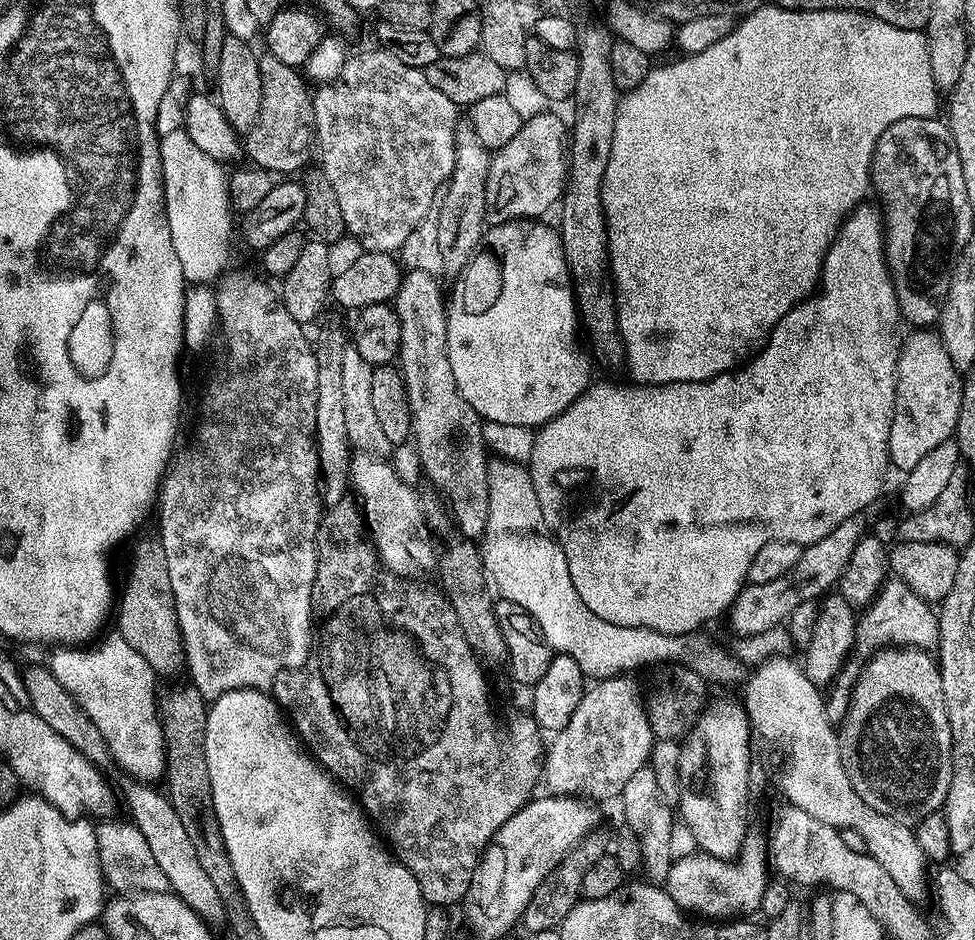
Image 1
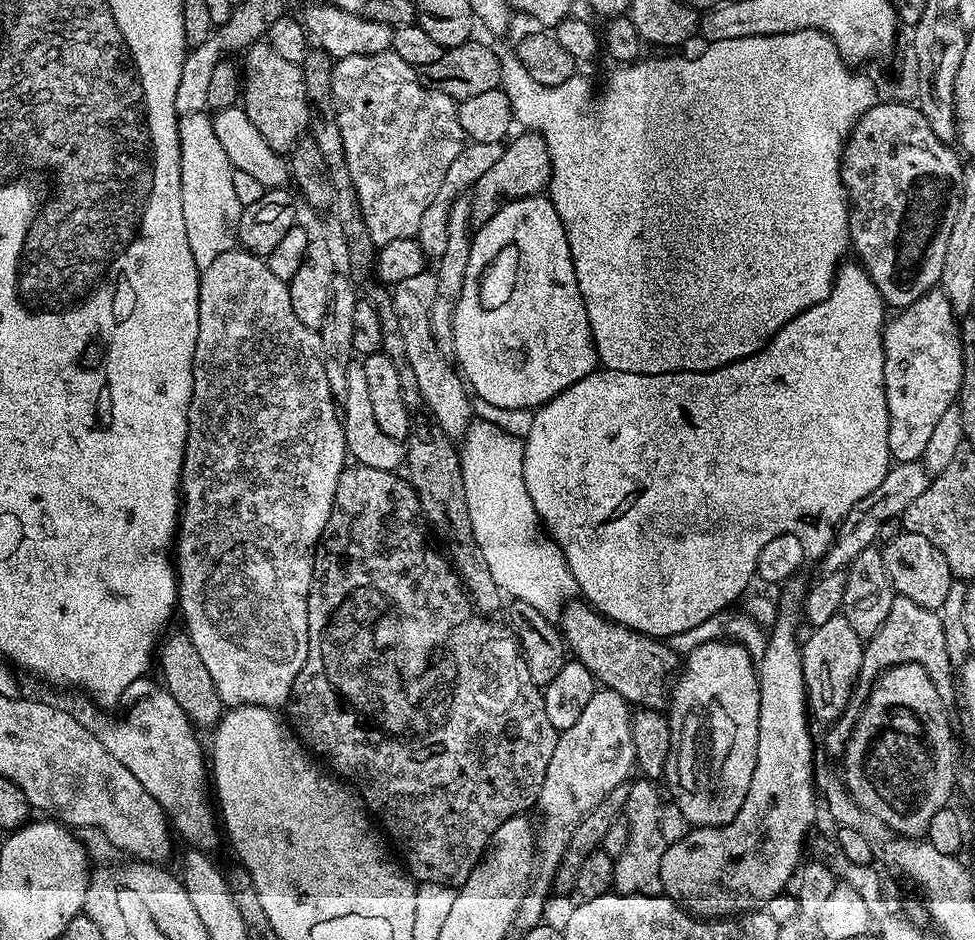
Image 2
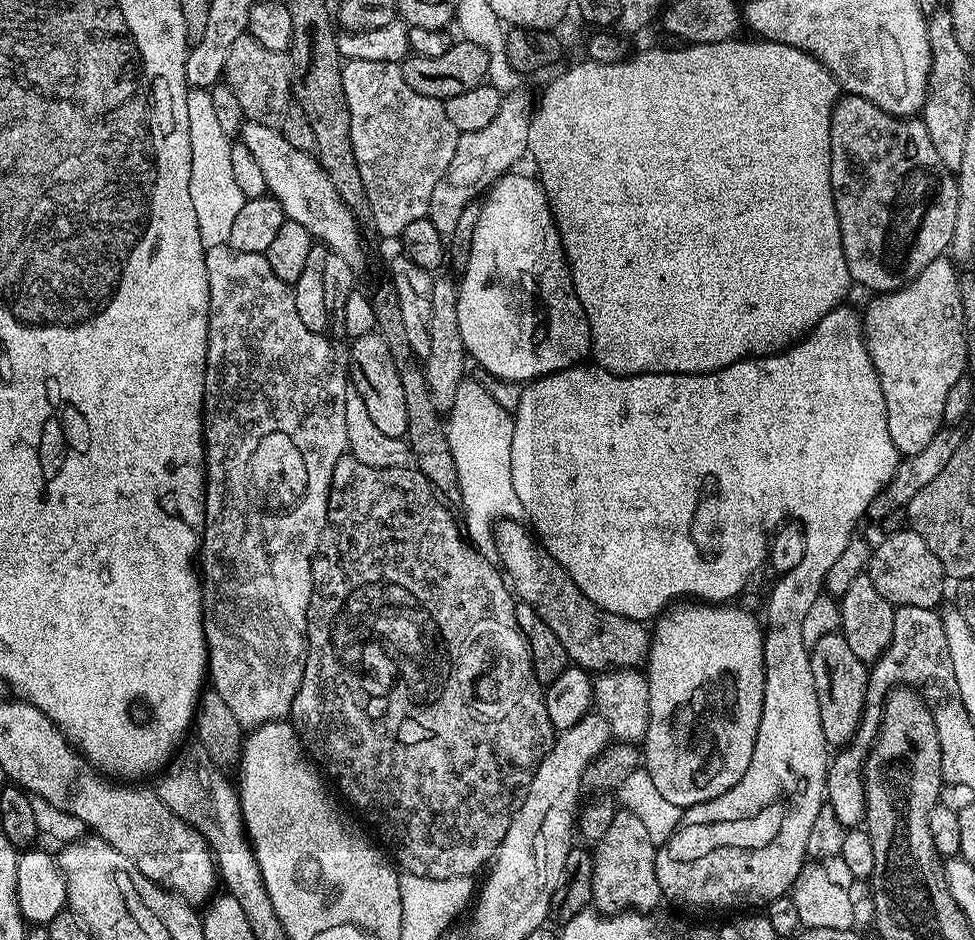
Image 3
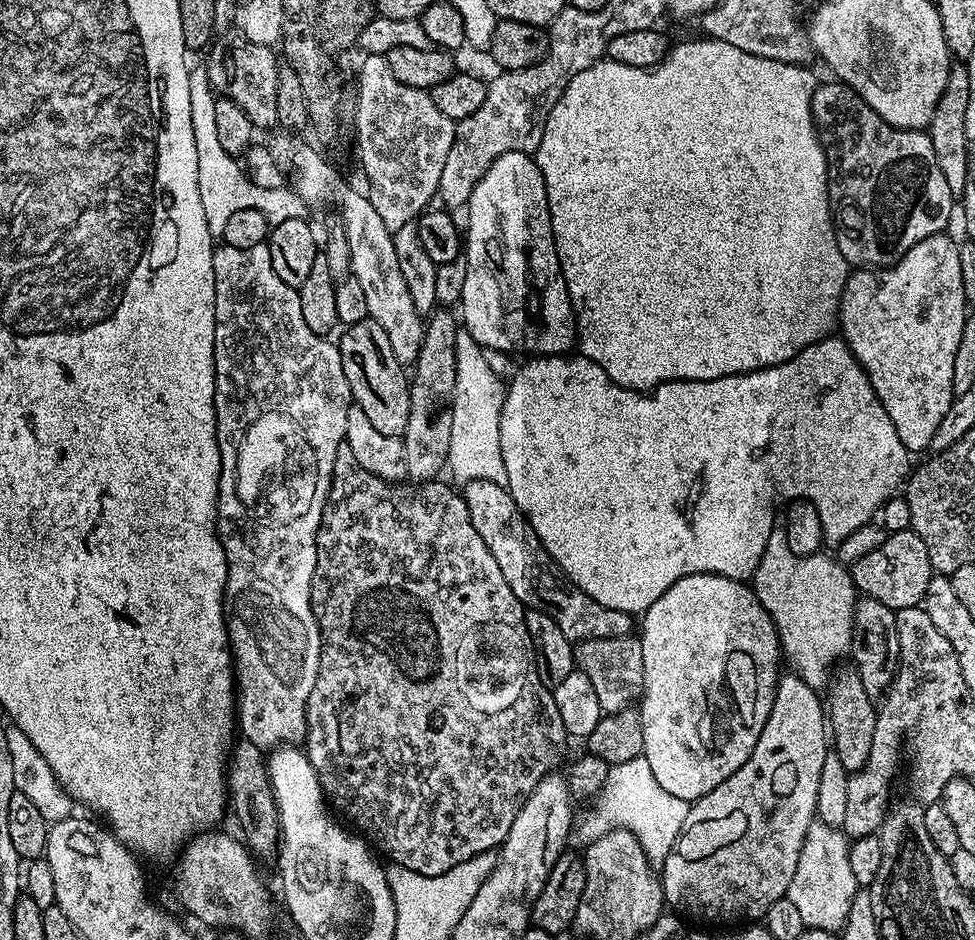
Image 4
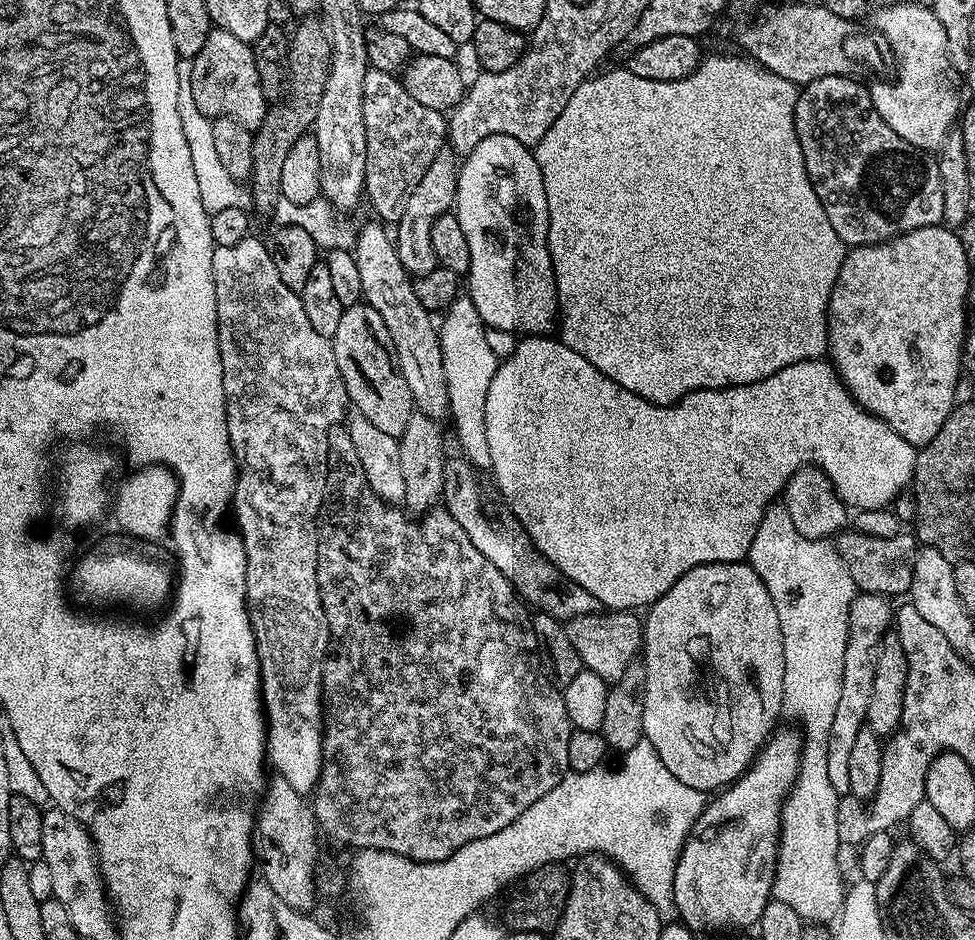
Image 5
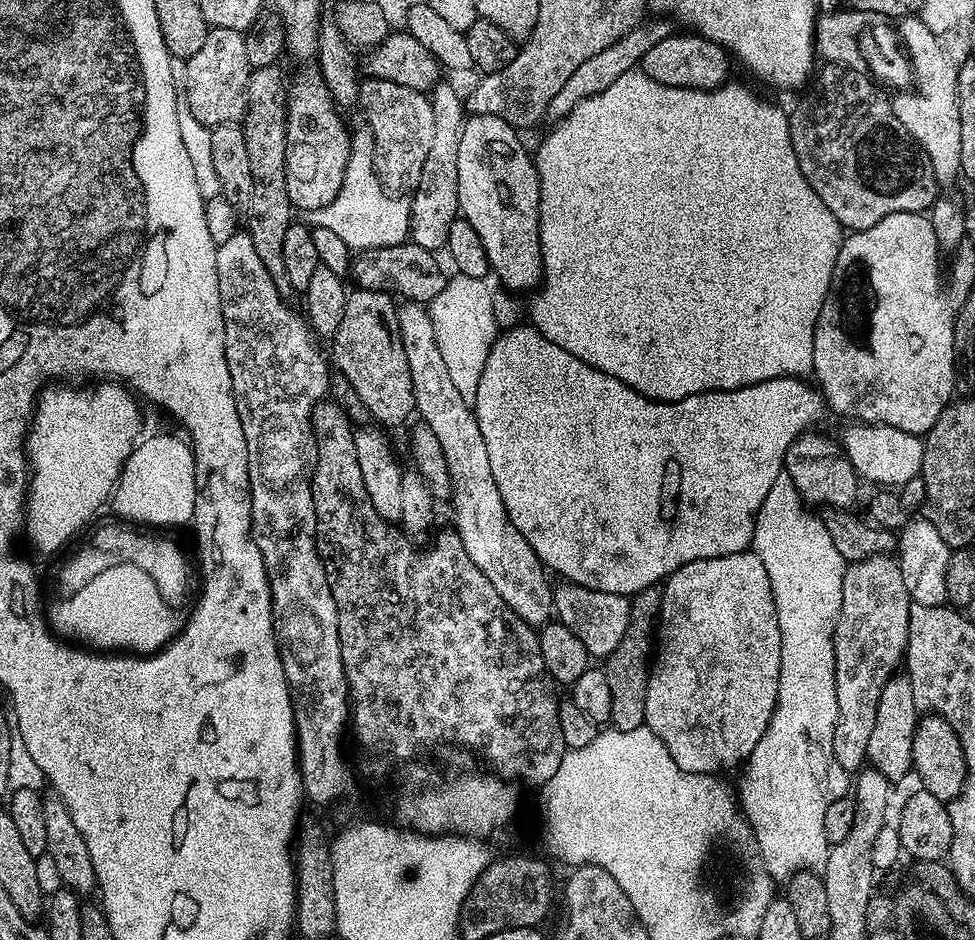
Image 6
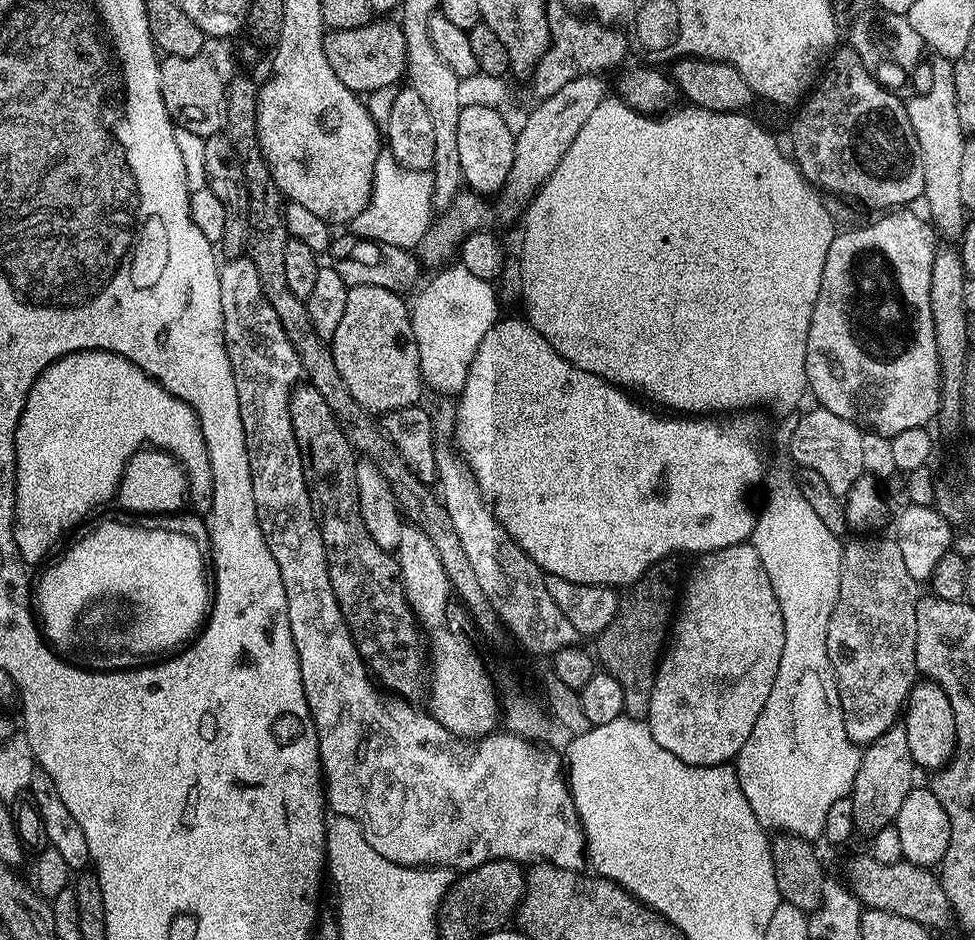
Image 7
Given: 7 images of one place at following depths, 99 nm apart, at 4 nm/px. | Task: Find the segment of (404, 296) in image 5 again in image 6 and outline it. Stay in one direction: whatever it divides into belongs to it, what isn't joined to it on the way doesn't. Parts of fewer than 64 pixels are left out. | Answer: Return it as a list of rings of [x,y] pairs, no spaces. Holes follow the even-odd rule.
[[[404,302],[397,307],[396,317],[402,334],[402,346],[406,350],[406,362],[410,366],[410,382],[414,386],[416,412],[419,419],[434,430],[435,437],[442,444],[442,451],[449,467],[452,479],[450,505],[452,504],[452,512],[456,515],[454,531],[462,538],[462,544],[466,546],[466,554],[470,554],[474,566],[478,566],[482,574],[490,578],[490,586],[498,590],[502,602],[506,602],[506,606],[514,614],[518,614],[522,622],[539,630],[553,619],[554,588],[553,585],[548,585],[549,573],[540,563],[538,554],[534,554],[530,542],[526,542],[526,538],[518,534],[514,522],[510,522],[506,514],[502,494],[498,494],[498,482],[494,482],[494,474],[490,474],[490,454],[486,454],[486,442],[482,438],[482,430],[476,421],[473,405],[467,404],[462,394],[458,394],[454,381],[446,370],[446,361],[442,358],[442,350],[438,350],[438,338],[434,338],[434,322],[430,322],[427,307],[423,304]]]

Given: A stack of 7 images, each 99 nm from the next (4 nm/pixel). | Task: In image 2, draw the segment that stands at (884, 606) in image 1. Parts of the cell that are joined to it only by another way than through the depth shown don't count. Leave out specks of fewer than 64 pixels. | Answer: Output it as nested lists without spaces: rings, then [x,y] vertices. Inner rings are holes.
[[[893,595],[890,614],[886,614],[886,622],[875,634],[867,637],[862,654],[862,666],[860,667],[860,678],[852,690],[852,703],[846,706],[842,716],[836,719],[827,729],[824,736],[824,748],[830,755],[836,758],[843,757],[848,745],[848,733],[850,722],[860,717],[860,708],[868,700],[868,694],[872,685],[887,668],[893,668],[899,664],[917,664],[930,674],[942,702],[946,706],[952,706],[958,700],[958,680],[954,675],[952,659],[946,654],[946,630],[942,630],[939,611],[923,608],[905,596]]]

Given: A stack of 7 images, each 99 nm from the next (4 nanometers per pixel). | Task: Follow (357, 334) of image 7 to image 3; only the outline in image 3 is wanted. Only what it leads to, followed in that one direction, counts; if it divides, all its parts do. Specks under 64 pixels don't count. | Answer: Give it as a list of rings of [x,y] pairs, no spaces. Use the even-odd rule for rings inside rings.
[[[375,331],[351,341],[350,347],[352,361],[346,364],[350,384],[358,390],[358,394],[362,394],[362,402],[366,402],[366,410],[374,426],[378,426],[378,430],[382,430],[382,434],[387,434],[389,438],[407,437],[406,394],[402,394],[402,381],[398,378],[394,358],[390,358],[390,346],[386,346],[379,331]]]

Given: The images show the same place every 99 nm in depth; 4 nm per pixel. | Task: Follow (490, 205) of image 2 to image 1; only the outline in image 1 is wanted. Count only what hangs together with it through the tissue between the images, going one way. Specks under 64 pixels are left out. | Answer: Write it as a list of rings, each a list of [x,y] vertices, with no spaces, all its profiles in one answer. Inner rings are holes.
[[[540,112],[521,123],[518,134],[506,142],[506,146],[491,153],[492,162],[486,180],[486,194],[496,196],[520,196],[519,215],[524,218],[544,218],[548,211],[559,205],[564,194],[564,183],[568,180],[568,158],[570,155],[570,128],[556,112]]]

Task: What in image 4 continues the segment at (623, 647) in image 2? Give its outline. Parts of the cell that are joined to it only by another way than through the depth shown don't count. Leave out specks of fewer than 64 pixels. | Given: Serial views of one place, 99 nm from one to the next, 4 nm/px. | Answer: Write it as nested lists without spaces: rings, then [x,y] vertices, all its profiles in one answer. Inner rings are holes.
[[[474,479],[463,487],[462,495],[470,510],[471,524],[486,543],[490,554],[505,575],[510,590],[525,606],[537,609],[554,618],[568,640],[579,642],[594,637],[620,637],[629,635],[634,628],[631,613],[610,610],[595,602],[580,587],[573,586],[549,552],[542,546],[541,539],[534,533],[529,520],[518,510],[517,504],[505,485],[486,479]]]

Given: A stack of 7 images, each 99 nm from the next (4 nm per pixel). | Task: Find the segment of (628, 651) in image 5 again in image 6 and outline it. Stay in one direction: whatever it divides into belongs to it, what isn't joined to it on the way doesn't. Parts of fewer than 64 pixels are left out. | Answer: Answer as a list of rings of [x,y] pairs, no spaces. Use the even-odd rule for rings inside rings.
[[[571,582],[561,583],[561,588],[557,587],[554,592],[554,616],[561,624],[565,624],[574,635],[582,641],[582,646],[586,646],[589,657],[606,658],[616,649],[618,642],[622,642],[622,638],[626,634],[626,630],[630,626],[630,618],[632,617],[632,602],[627,596],[619,596],[618,594],[606,594],[602,590],[590,590],[583,588],[581,584]]]

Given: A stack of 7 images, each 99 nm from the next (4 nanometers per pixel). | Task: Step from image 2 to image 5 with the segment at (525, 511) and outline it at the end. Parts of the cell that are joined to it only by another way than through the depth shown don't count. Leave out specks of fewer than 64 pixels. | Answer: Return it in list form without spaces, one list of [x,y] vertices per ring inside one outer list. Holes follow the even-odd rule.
[[[467,294],[457,296],[443,316],[444,321],[438,324],[442,366],[446,370],[448,409],[456,427],[456,436],[460,439],[460,452],[477,469],[488,470],[492,467],[492,459],[490,446],[486,446],[486,394],[490,390],[490,382],[494,382],[498,355],[488,341],[489,329]]]

